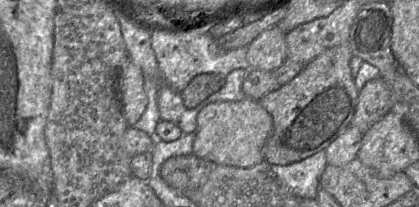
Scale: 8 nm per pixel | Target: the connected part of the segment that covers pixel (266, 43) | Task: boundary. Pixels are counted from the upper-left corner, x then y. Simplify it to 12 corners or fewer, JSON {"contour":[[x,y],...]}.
{"contour":[[277,26],[248,46],[250,69],[275,71],[287,59]]}

